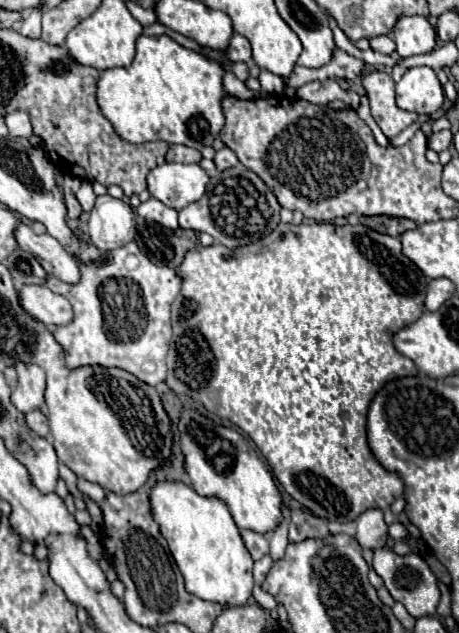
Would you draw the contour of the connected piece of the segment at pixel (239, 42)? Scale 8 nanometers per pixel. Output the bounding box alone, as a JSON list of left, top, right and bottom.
[227,34,251,62]

